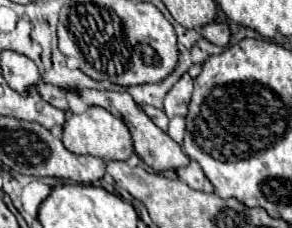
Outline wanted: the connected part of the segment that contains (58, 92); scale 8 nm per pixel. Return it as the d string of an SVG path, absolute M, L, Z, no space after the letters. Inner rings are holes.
M39 83L39 85L37 85L37 91L39 91L39 95L41 95L49 105L53 105L53 107L57 107L57 109L63 109L63 111L69 109L63 89L57 89L55 85L49 85L49 83Z

